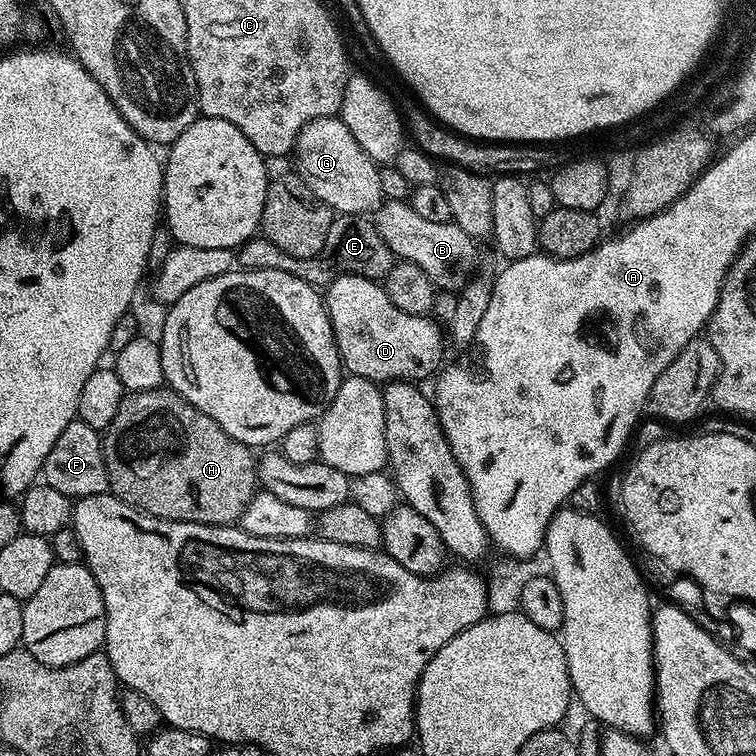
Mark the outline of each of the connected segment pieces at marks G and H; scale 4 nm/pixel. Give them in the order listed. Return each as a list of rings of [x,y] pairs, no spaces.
[[[339,115],[311,120],[298,134],[294,168],[310,190],[333,213],[359,216],[375,213],[385,199],[379,182],[377,162],[364,152]]]
[[[167,386],[151,388],[145,392],[128,392],[114,422],[103,429],[104,461],[111,495],[125,500],[148,516],[163,520],[181,520],[195,524],[232,526],[244,513],[248,499],[258,490],[257,457],[247,444],[230,438],[214,418],[202,414],[186,398]]]

